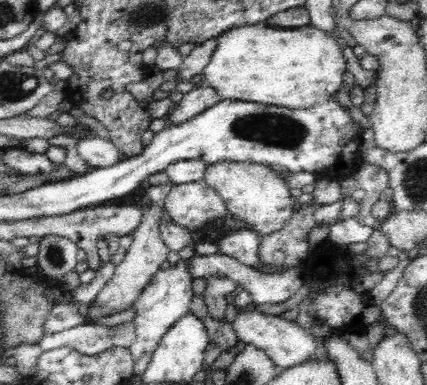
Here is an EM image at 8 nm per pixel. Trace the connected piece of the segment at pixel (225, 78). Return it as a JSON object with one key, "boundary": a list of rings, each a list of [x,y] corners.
{"boundary":[[[259,22],[254,24],[243,24],[239,27],[232,27],[224,32],[221,31],[218,37],[217,49],[213,51],[213,57],[211,57],[211,61],[209,61],[202,73],[205,82],[213,87],[222,99],[238,99],[239,101],[247,101],[251,103],[267,103],[268,105],[277,105],[283,109],[287,107],[291,110],[309,109],[309,107],[313,107],[313,105],[317,105],[317,103],[327,100],[331,96],[335,96],[343,83],[347,83],[350,80],[346,59],[341,47],[339,47],[337,39],[332,34],[329,34],[318,27],[306,25],[298,28],[276,28],[269,26],[269,24],[265,22]]]}

